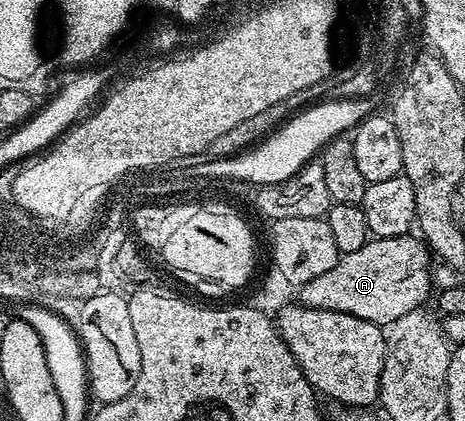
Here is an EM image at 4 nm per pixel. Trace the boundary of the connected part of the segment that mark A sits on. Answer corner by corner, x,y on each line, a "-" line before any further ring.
413,234
387,239
371,238
356,253
339,255
328,273
297,288
301,306
348,313
364,321
389,325
404,313
417,311
432,294
432,255
425,242

